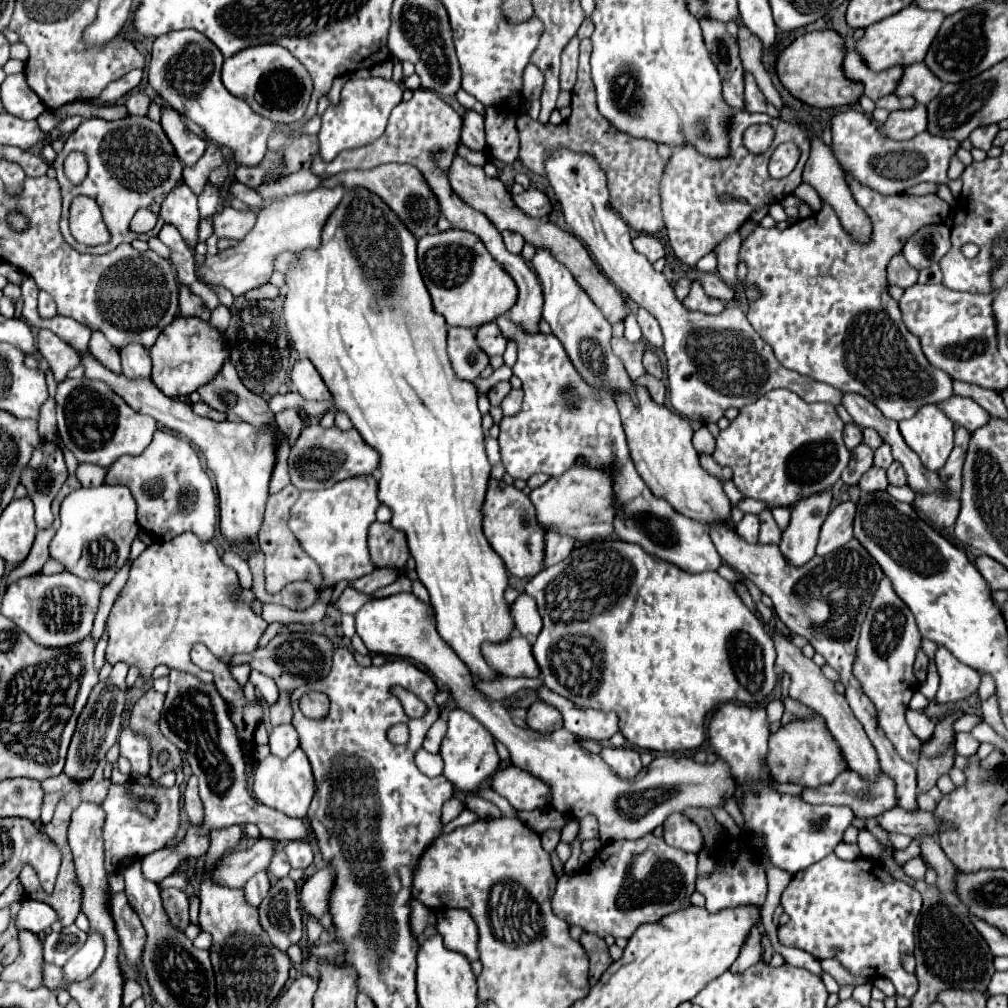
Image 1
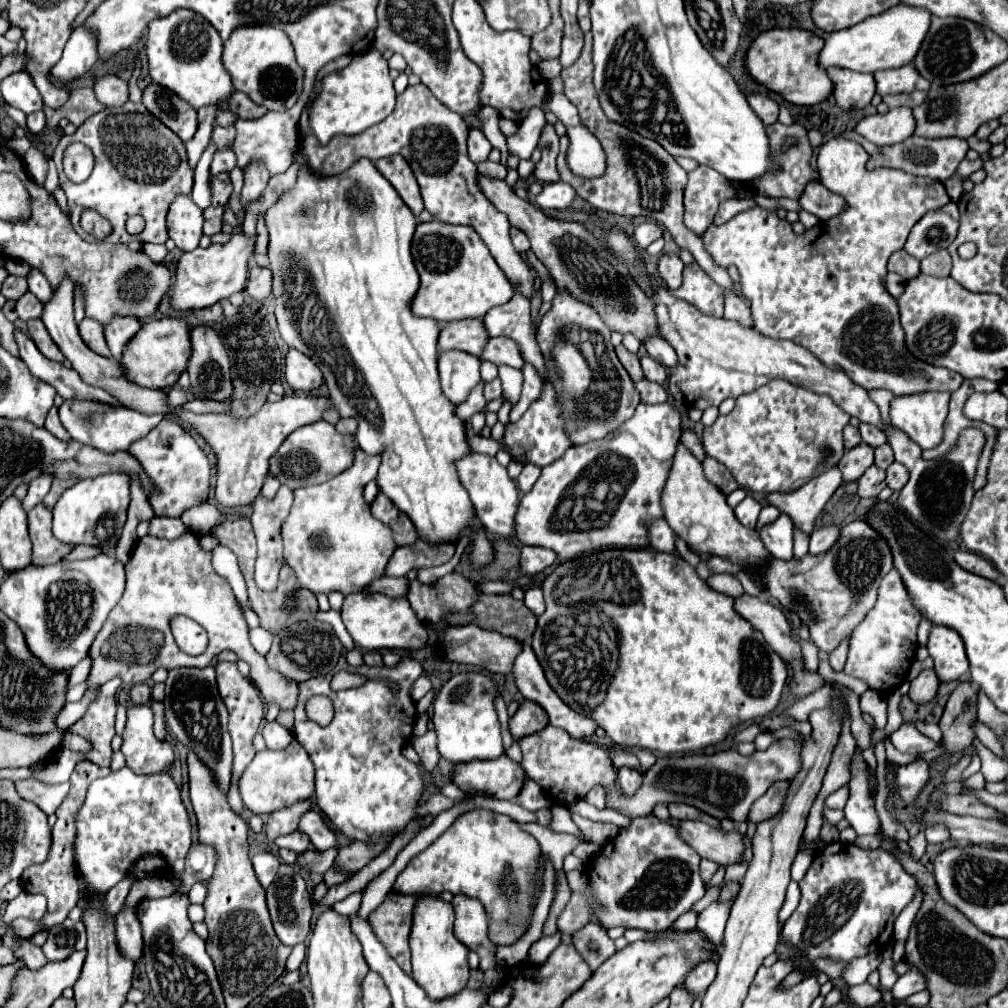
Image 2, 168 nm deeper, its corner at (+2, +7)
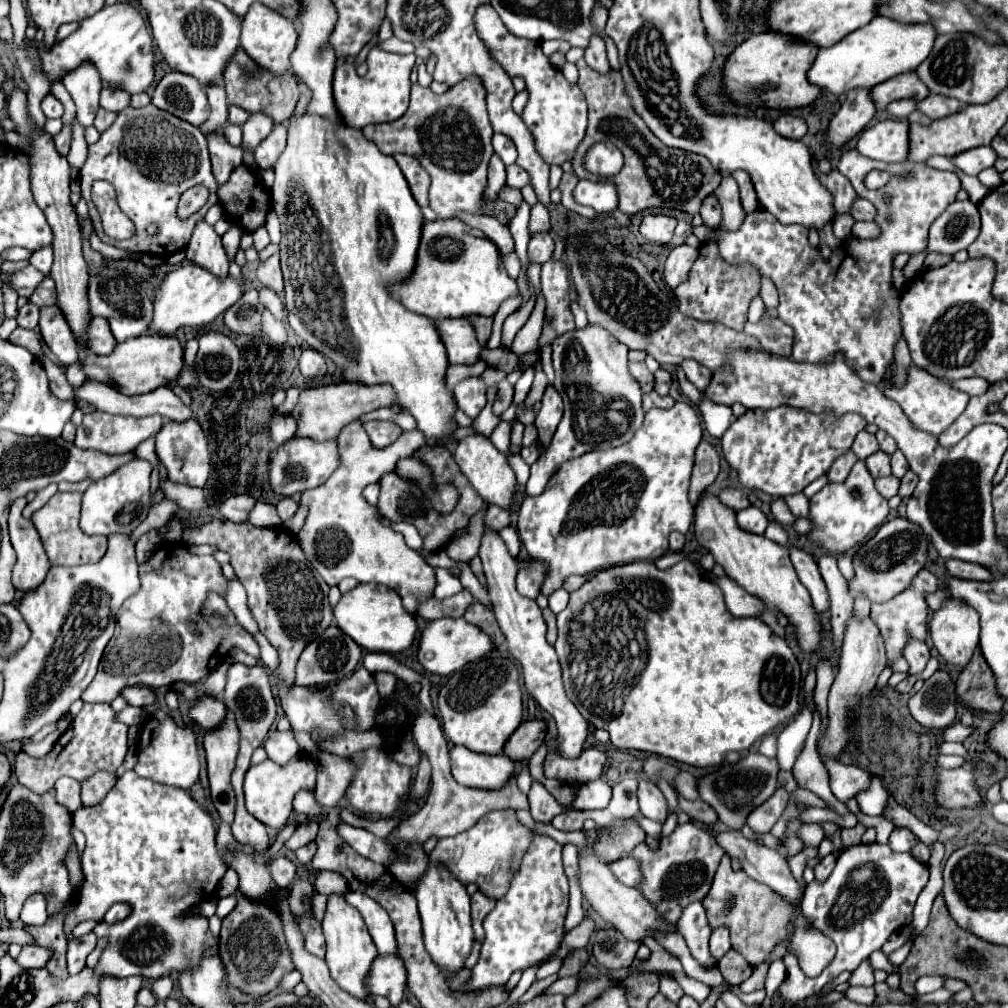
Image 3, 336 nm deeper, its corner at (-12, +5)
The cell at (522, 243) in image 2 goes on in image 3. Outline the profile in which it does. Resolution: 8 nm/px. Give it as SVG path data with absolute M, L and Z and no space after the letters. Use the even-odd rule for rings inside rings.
M536 232L530 236L530 244L528 244L528 260L530 262L544 264L550 260L552 252L554 252L554 240L548 232Z

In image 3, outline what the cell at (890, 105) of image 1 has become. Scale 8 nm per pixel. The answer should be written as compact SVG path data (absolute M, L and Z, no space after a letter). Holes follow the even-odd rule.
M930 94L928 98L920 100L916 106L928 118L944 118L944 116L954 114L956 110L960 110L962 102L956 100L956 98L946 98L942 94Z

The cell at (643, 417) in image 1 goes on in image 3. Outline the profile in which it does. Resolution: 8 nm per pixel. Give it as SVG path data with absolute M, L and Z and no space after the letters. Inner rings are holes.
M702 494L698 504L694 506L694 534L698 544L714 556L716 564L720 564L732 580L736 580L750 594L760 596L770 608L776 608L790 618L792 626L796 628L802 650L816 650L820 642L818 616L812 610L808 590L796 576L786 546L780 546L768 540L766 536L756 536L752 532L742 530L736 522L736 512L718 502L714 494Z

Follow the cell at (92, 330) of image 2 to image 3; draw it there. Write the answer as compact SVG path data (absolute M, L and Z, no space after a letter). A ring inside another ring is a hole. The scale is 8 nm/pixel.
M94 316L88 330L88 348L94 354L110 354L114 346L116 346L116 340L112 338L108 320L104 320L102 316Z

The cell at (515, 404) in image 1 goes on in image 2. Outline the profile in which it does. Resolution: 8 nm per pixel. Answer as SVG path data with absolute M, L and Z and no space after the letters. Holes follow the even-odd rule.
M524 364L522 372L524 372L524 388L522 388L522 396L520 396L518 404L510 412L510 420L520 420L522 414L526 412L526 408L532 404L532 400L536 400L542 394L544 378L538 376L538 372L534 372L534 366Z

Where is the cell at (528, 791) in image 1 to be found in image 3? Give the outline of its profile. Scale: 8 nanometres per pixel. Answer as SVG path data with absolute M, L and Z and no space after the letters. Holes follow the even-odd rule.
M464 746L450 748L452 776L458 784L480 790L500 790L516 774L516 762L506 754L476 754Z

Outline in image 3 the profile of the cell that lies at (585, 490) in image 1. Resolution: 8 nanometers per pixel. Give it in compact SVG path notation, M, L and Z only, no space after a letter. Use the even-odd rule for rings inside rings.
M676 402L668 410L652 408L634 438L622 446L608 450L586 452L578 458L566 460L550 478L544 494L526 496L518 518L518 536L530 558L548 562L550 574L544 580L542 594L562 586L562 580L572 574L592 574L608 566L628 564L634 560L658 560L668 552L668 536L672 530L686 534L694 506L688 500L690 472L694 464L694 450L702 440L702 426L696 410L686 402Z

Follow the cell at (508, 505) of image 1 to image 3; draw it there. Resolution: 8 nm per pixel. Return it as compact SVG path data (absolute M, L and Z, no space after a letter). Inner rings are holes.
M480 434L468 436L458 442L454 450L454 460L460 466L462 474L468 478L468 482L474 486L474 490L482 496L486 504L500 506L504 510L514 508L514 496L516 496L516 474L508 464L508 458L486 438Z

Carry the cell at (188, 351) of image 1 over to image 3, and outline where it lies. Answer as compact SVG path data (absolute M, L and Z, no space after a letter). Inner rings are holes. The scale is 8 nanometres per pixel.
M142 334L140 338L130 338L128 342L116 344L116 350L108 356L90 354L82 360L86 378L100 382L112 382L122 394L146 394L160 386L174 386L184 368L184 344L176 336L156 336Z

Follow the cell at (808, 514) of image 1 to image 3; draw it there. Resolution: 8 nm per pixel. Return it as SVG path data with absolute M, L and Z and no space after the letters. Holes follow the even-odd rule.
M848 452L848 454L842 454L842 458L838 458L834 464L832 464L832 468L828 470L828 482L832 482L832 484L840 484L840 482L844 482L846 478L848 478L848 474L852 472L852 468L854 468L854 464L858 462L858 456L854 454L854 452Z

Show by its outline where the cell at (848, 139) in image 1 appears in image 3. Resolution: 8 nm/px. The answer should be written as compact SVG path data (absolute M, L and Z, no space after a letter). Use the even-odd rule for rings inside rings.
M978 146L978 148L972 148L972 150L964 150L960 154L954 154L950 160L964 174L978 176L980 170L984 170L988 166L994 166L996 152L990 146Z

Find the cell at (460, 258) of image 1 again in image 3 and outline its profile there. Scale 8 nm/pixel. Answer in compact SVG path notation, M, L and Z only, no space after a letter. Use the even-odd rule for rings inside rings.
M434 220L426 222L418 250L416 274L412 282L392 286L392 296L410 312L430 320L466 318L466 316L494 316L500 304L518 294L516 280L504 268L504 256L480 230L462 220Z

